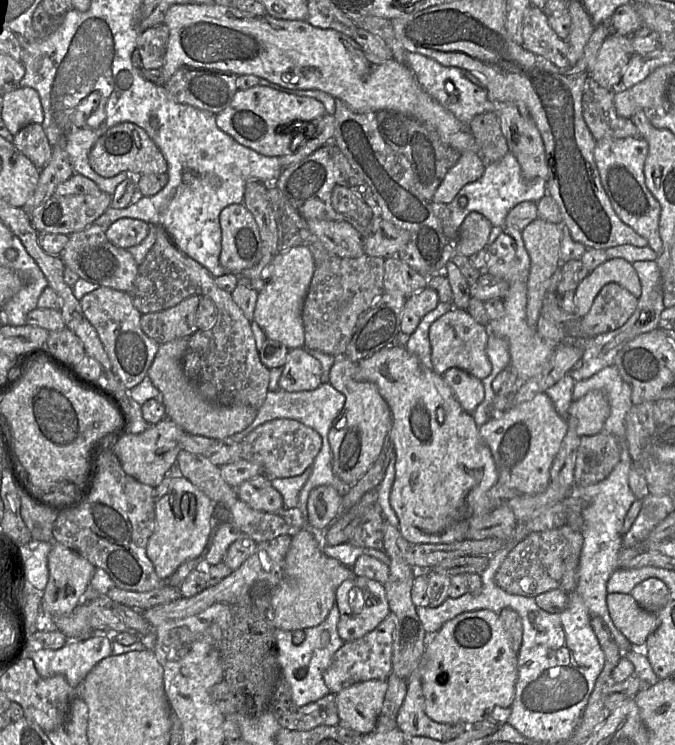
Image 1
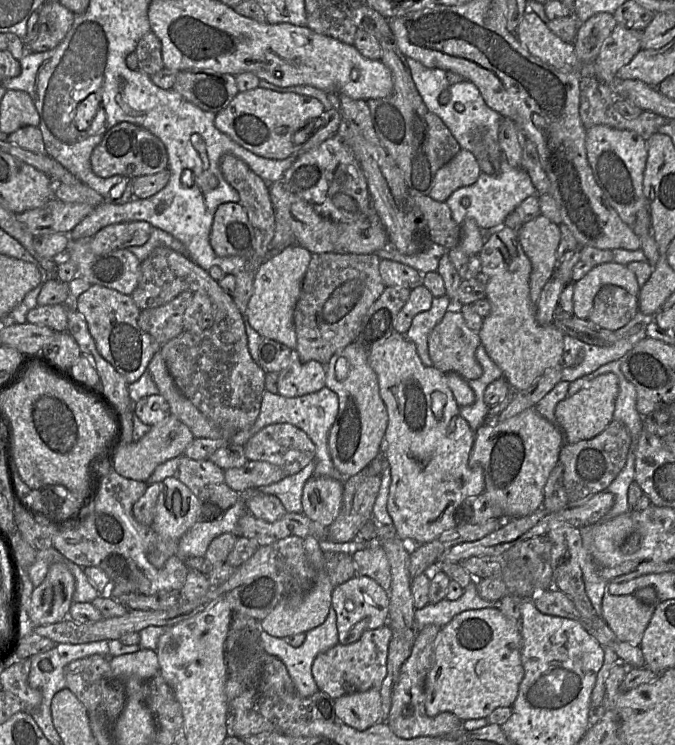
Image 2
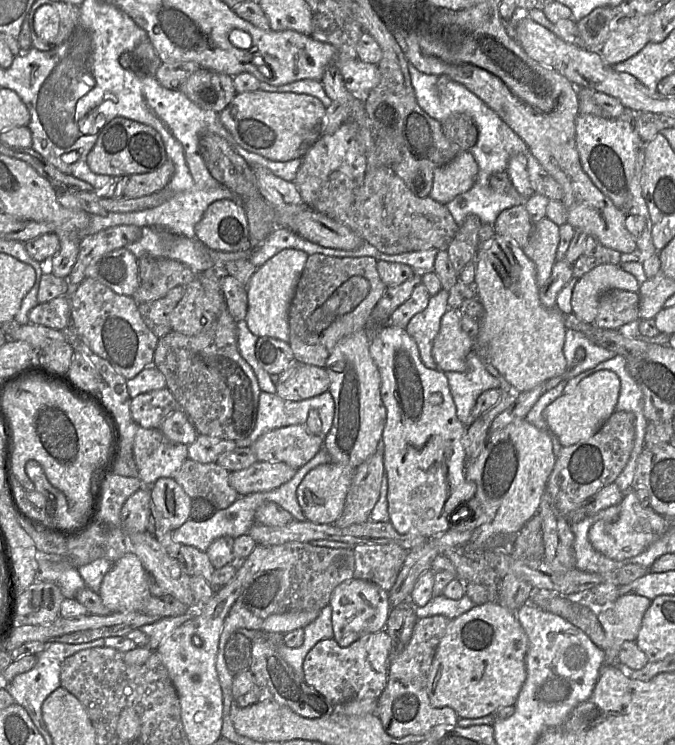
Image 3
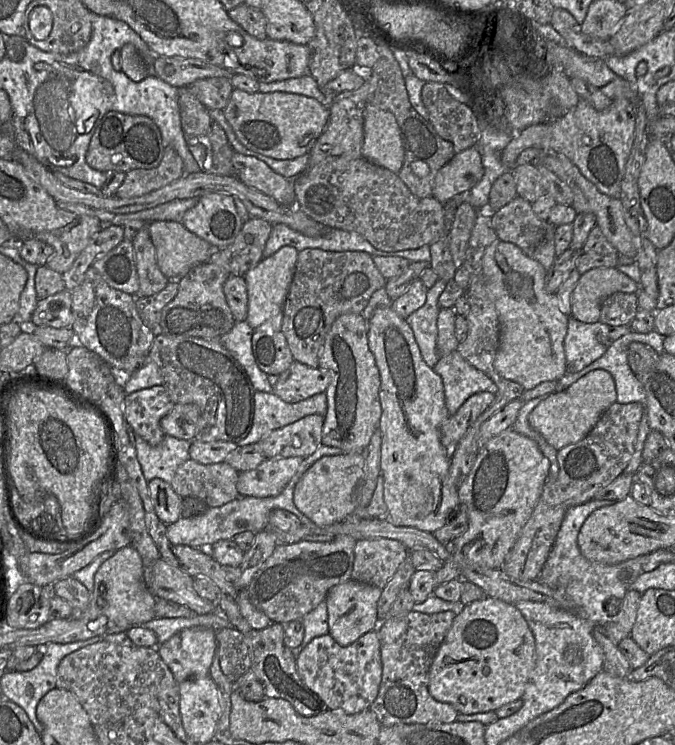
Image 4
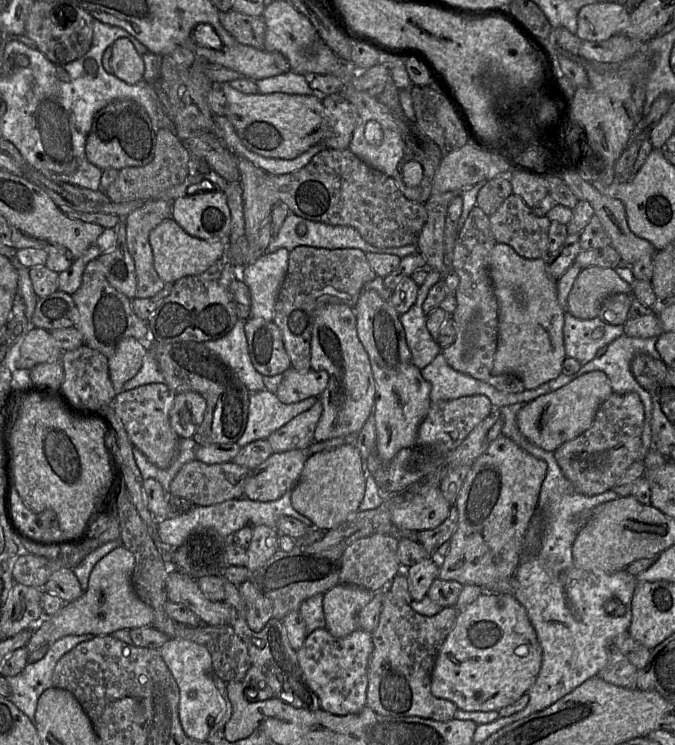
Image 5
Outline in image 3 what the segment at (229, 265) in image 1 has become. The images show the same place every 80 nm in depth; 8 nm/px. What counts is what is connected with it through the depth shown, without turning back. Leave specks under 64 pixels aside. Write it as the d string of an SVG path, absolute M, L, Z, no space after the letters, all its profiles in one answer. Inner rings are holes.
M238 200L211 203L195 226L196 239L222 252L251 251L246 212Z

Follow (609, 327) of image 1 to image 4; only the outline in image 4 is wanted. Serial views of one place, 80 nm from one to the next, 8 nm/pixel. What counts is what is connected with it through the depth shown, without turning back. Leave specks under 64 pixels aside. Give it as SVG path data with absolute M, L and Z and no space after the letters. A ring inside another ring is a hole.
M616 292L602 302L599 321L610 326L629 326L638 309L637 293Z

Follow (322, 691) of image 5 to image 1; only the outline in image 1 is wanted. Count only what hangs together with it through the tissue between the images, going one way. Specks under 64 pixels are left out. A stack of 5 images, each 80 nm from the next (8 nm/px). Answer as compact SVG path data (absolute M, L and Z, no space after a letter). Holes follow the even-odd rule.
M390 613L374 630L363 637L345 642L334 654L323 679L330 693L337 694L344 688L368 680L387 680L392 672L393 635L396 617Z

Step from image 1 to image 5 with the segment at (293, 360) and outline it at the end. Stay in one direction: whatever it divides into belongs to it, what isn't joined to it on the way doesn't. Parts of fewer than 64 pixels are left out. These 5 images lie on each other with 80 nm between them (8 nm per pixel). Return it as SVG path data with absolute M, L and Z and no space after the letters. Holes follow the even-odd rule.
M290 368L278 386L276 396L284 404L293 404L309 397L319 397L329 382L325 370L300 372Z

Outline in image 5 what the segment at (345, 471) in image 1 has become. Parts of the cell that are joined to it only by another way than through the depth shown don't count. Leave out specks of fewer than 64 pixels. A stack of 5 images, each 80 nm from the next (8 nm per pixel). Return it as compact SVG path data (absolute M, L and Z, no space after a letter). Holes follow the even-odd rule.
M328 304L317 310L311 338L310 366L311 370L325 370L329 374L328 385L319 396L323 410L315 428L315 441L358 434L373 412L376 385L368 353L357 334L357 321L353 308L346 304Z

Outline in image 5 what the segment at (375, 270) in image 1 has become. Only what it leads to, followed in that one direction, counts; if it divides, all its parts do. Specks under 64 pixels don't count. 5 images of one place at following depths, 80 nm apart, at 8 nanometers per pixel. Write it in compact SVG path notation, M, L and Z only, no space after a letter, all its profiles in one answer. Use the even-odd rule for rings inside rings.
M298 246L290 251L273 321L281 330L291 368L300 372L311 370L311 338L317 310L328 304L346 304L354 308L365 285L376 276L365 252L357 248Z

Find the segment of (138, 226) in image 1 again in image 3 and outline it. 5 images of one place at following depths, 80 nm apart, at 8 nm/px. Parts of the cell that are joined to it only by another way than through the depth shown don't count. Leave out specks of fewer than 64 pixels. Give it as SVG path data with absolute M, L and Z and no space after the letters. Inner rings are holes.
M119 225L84 237L80 242L78 259L66 280L71 285L81 284L86 278L86 268L93 261L104 254L138 241L141 236L141 227Z

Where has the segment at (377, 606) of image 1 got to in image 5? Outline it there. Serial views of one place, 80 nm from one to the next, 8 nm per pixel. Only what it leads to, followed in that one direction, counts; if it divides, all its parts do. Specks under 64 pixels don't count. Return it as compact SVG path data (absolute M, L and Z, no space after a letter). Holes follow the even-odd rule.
M338 584L326 591L323 610L327 630L337 638L346 637L358 630L358 614L376 593L345 584Z

